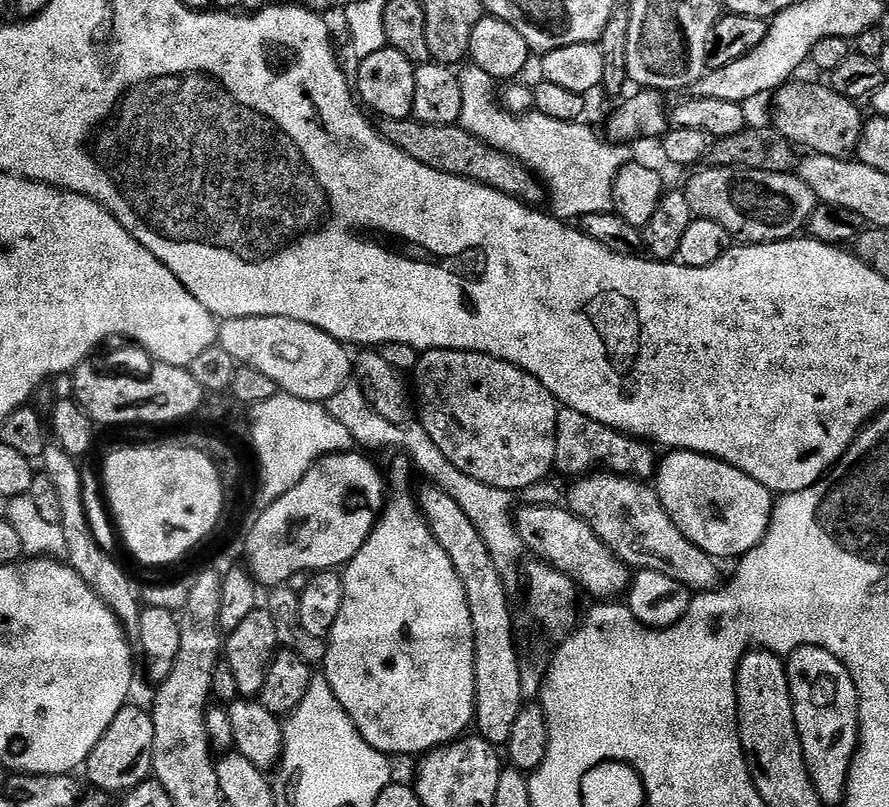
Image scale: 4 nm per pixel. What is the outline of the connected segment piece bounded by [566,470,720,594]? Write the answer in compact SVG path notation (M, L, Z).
M599 471L595 474L579 477L569 494L567 507L576 517L581 517L591 526L594 534L599 538L601 545L609 548L617 557L617 561L623 562L633 569L646 571L660 571L678 583L691 589L693 593L703 594L713 591L720 580L720 572L716 569L717 557L706 554L697 544L672 521L672 515L664 508L659 495L648 489L647 483L641 482L630 476L617 476L614 472Z

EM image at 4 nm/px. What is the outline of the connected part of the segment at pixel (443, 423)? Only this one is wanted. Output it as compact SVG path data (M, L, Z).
M434 348L425 351L420 357L418 377L420 376L420 392L418 388L418 420L419 423L434 438L438 445L438 450L450 458L450 462L458 469L465 472L472 480L477 480L479 484L488 484L491 488L502 488L505 492L515 493L516 488L528 488L531 484L536 484L539 480L547 478L556 468L556 431L558 430L558 414L561 405L558 403L552 391L538 378L534 378L528 372L523 372L516 364L511 364L505 360L499 360L493 356L487 356L481 352L459 352L453 348Z

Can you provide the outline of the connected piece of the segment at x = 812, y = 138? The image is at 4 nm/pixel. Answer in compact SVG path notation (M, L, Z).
M789 82L774 92L775 128L801 149L809 148L812 154L840 158L851 153L848 151L857 147L866 127L865 121L860 121L860 112L856 109L859 107L847 95L839 96L832 88L823 88L820 84L796 83Z

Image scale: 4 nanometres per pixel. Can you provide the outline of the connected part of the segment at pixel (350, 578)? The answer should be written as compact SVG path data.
M404 496L400 501L393 503L390 510L392 516L387 512L383 517L388 520L388 524L378 524L372 532L372 537L362 546L362 550L354 559L348 561L342 572L344 582L344 592L352 592L352 604L348 604L348 616L344 620L337 618L331 625L332 638L328 644L328 657L326 661L326 679L332 688L332 692L338 698L338 702L344 708L348 717L356 723L356 728L360 731L362 739L371 748L377 748L379 752L387 754L389 757L412 756L415 752L427 754L433 751L432 744L432 724L436 728L445 728L452 732L456 724L464 724L474 712L476 703L476 662L478 653L476 651L476 627L472 621L472 607L468 605L468 595L464 589L462 578L454 570L454 562L446 554L436 541L428 521L418 511L417 505L408 496Z

